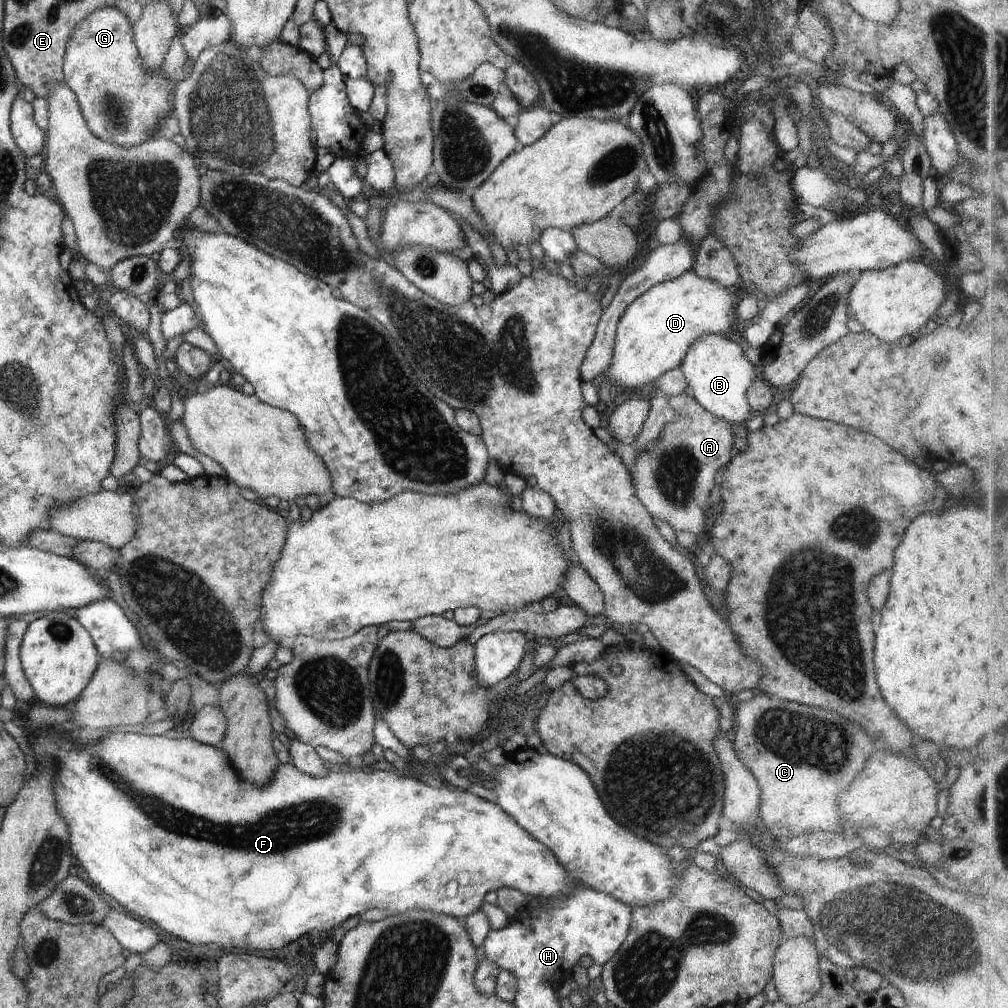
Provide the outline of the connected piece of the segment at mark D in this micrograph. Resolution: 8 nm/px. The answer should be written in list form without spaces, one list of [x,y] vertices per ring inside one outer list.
[[[690,270],[675,278],[674,280],[669,280],[656,286],[653,286],[645,292],[642,296],[639,296],[627,309],[626,312],[622,315],[619,325],[617,326],[617,331],[615,334],[615,347],[613,352],[613,357],[611,360],[611,365],[607,368],[607,372],[604,374],[607,377],[607,380],[610,383],[610,380],[616,380],[616,385],[623,386],[624,388],[640,388],[641,390],[647,390],[650,385],[656,384],[656,380],[660,375],[668,372],[669,370],[679,367],[684,360],[684,357],[687,355],[688,350],[692,348],[692,345],[704,335],[725,335],[730,332],[732,328],[737,329],[735,324],[735,306],[738,304],[739,296],[735,291],[729,287],[722,286],[719,282],[709,278],[702,278],[700,275],[696,274],[696,271]]]

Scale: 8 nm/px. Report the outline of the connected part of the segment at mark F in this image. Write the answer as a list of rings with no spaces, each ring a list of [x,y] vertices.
[[[18,721],[18,726],[22,726],[29,732],[30,736],[30,744],[32,749],[32,756],[34,756],[34,760],[36,762],[36,766],[38,765],[46,765],[49,761],[51,761],[51,765],[49,768],[53,771],[53,795],[55,796],[55,807],[57,813],[60,815],[62,821],[65,822],[69,832],[69,847],[72,851],[74,856],[74,861],[77,866],[82,866],[84,868],[84,872],[88,874],[90,880],[92,880],[93,884],[98,886],[102,892],[106,892],[108,896],[112,896],[114,900],[117,900],[124,906],[128,913],[136,914],[136,916],[144,916],[147,920],[152,920],[155,922],[160,928],[163,928],[168,932],[168,934],[174,934],[174,936],[178,936],[182,940],[186,940],[186,942],[190,942],[190,944],[216,944],[218,948],[224,948],[224,950],[228,950],[228,948],[234,948],[234,950],[239,950],[247,948],[250,950],[280,950],[284,948],[287,944],[298,940],[301,936],[304,936],[306,933],[310,932],[314,928],[314,930],[319,930],[319,932],[328,932],[328,930],[332,930],[332,928],[340,927],[341,924],[344,924],[348,918],[352,918],[355,916],[360,916],[360,914],[364,914],[366,910],[370,910],[370,908],[384,908],[384,910],[390,910],[392,912],[392,908],[394,908],[394,912],[396,914],[400,914],[400,912],[406,912],[408,908],[412,910],[412,908],[422,909],[422,910],[429,910],[435,912],[436,914],[445,914],[449,917],[454,917],[459,920],[459,918],[468,916],[473,912],[481,909],[481,906],[484,901],[484,895],[491,890],[498,890],[500,887],[512,887],[515,889],[520,890],[523,892],[527,897],[532,898],[548,898],[548,897],[555,897],[556,895],[562,894],[564,891],[568,889],[573,889],[574,887],[582,887],[582,884],[578,883],[573,877],[571,877],[565,870],[564,867],[557,861],[557,858],[552,854],[552,851],[549,848],[546,848],[541,842],[538,842],[535,838],[532,838],[517,822],[512,818],[509,814],[506,814],[497,803],[491,803],[490,801],[485,801],[482,797],[476,796],[471,792],[464,791],[456,787],[455,790],[450,790],[450,788],[446,788],[443,786],[442,788],[432,788],[422,781],[418,781],[414,778],[406,777],[406,776],[398,776],[393,771],[370,771],[367,769],[351,769],[350,772],[330,772],[327,771],[322,776],[318,777],[311,777],[303,772],[300,772],[292,763],[290,764],[279,764],[277,769],[274,771],[274,774],[271,776],[268,784],[265,784],[263,787],[260,785],[255,785],[246,779],[243,779],[239,774],[238,771],[232,766],[232,763],[229,761],[227,754],[224,752],[224,749],[221,749],[219,746],[215,747],[212,745],[205,745],[201,742],[198,742],[194,739],[169,739],[167,737],[158,736],[158,735],[143,735],[141,733],[108,733],[106,736],[103,736],[101,739],[96,739],[91,745],[80,747],[70,738],[66,737],[66,732],[57,733],[49,731],[48,729],[53,726],[45,726],[41,725],[30,725],[25,726],[25,722]]]

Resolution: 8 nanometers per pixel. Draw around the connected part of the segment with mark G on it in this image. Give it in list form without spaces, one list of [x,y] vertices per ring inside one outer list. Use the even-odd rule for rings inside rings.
[[[104,7],[96,12],[93,12],[88,18],[85,18],[82,22],[79,22],[73,30],[72,36],[68,39],[65,48],[65,57],[63,60],[63,75],[65,78],[66,86],[72,89],[72,92],[76,95],[78,104],[80,105],[82,114],[84,115],[86,124],[88,128],[95,134],[98,138],[102,140],[116,143],[120,146],[136,146],[138,143],[153,137],[153,134],[157,131],[159,124],[168,116],[173,116],[173,106],[172,106],[172,94],[175,89],[175,85],[166,80],[163,75],[161,68],[157,71],[147,71],[142,65],[140,60],[139,52],[137,51],[136,45],[133,39],[133,24],[128,22],[128,19],[114,7]]]

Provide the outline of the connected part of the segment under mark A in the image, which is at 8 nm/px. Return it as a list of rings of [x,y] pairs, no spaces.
[[[684,392],[667,401],[679,417],[675,421],[666,423],[656,442],[648,450],[636,456],[636,464],[631,473],[632,482],[636,496],[652,516],[666,520],[675,532],[683,530],[702,534],[702,531],[709,527],[710,491],[714,488],[716,471],[729,463],[735,452],[733,438],[735,428],[728,421],[704,410],[690,392]]]

